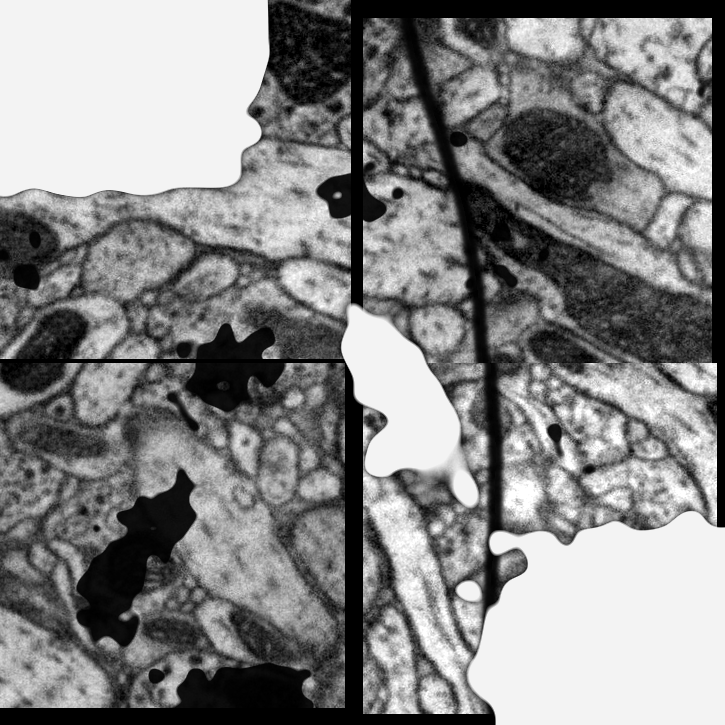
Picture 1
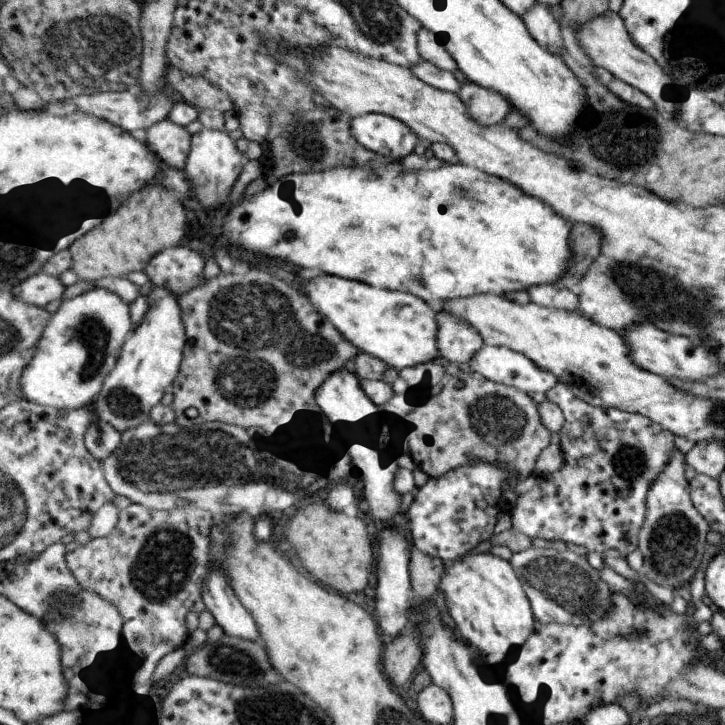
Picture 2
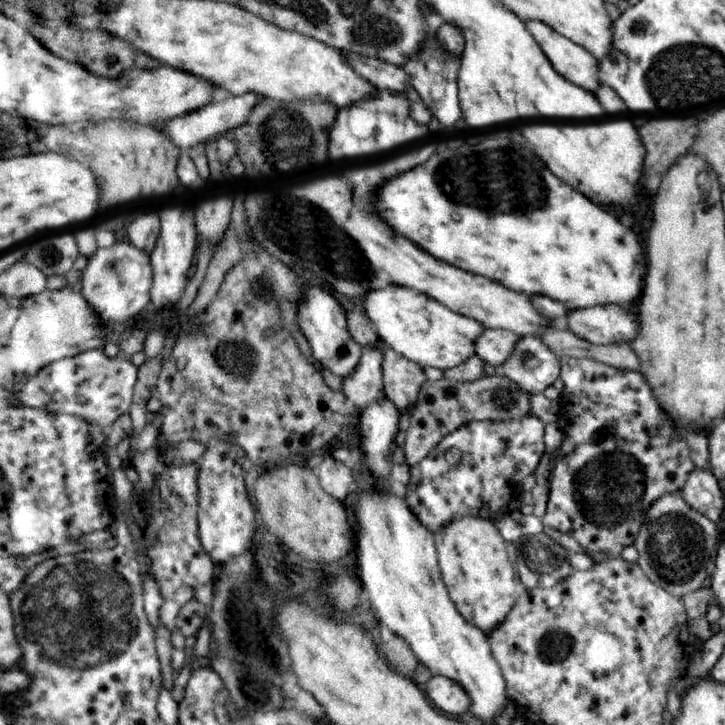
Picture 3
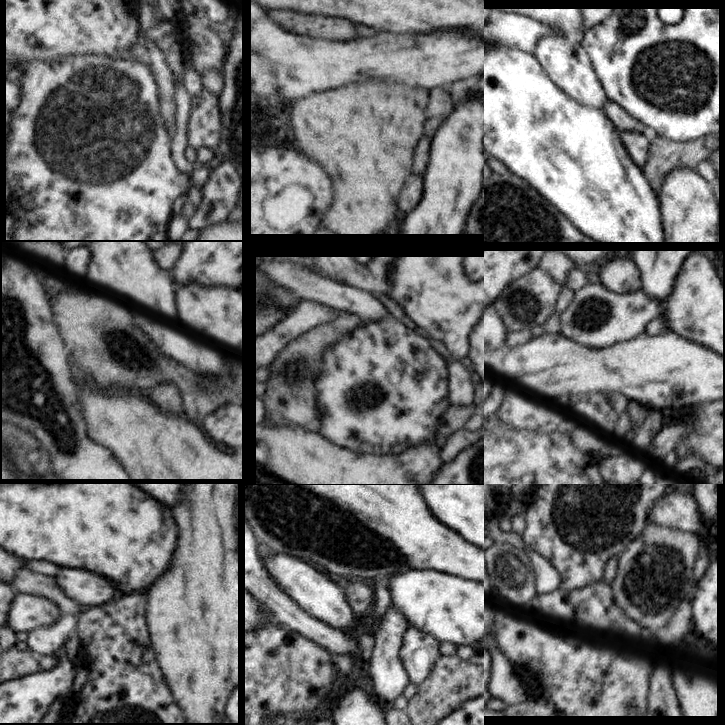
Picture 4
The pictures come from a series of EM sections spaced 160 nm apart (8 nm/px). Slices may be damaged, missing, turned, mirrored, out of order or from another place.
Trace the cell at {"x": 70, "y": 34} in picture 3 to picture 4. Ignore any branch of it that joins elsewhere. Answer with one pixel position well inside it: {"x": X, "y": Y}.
{"x": 338, "y": 29}

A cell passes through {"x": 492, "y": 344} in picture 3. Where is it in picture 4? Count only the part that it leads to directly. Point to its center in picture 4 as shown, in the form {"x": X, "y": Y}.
{"x": 29, "y": 614}

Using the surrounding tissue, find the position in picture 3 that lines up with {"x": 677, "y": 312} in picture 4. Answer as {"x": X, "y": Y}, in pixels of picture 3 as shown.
{"x": 196, "y": 261}

